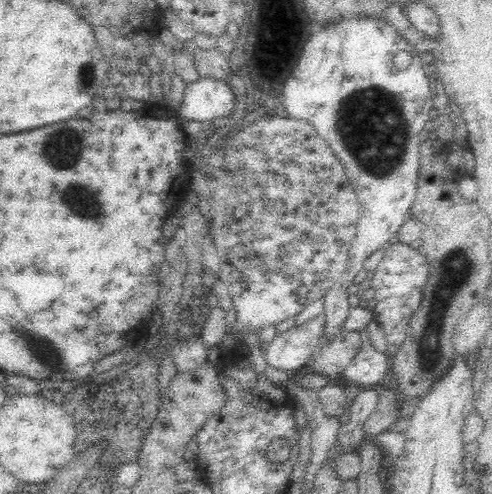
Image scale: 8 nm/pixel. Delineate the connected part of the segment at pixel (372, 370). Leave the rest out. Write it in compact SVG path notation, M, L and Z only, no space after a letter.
M361 328L361 348L353 360L346 366L344 374L347 380L359 388L372 387L385 381L385 374L390 370L390 357L377 351L367 339L366 328Z

